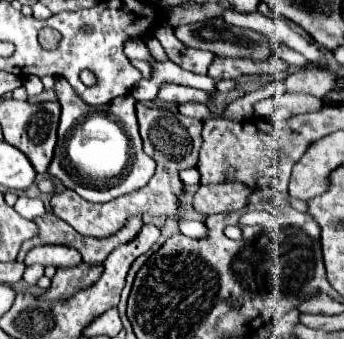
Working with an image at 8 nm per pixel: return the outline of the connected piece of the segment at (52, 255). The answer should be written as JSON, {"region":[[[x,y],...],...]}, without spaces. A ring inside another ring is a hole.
{"region":[[[42,245],[42,247],[34,247],[30,249],[30,253],[26,255],[24,263],[26,265],[54,265],[54,267],[72,267],[78,265],[82,261],[80,253],[74,247],[62,247],[62,245]]]}

